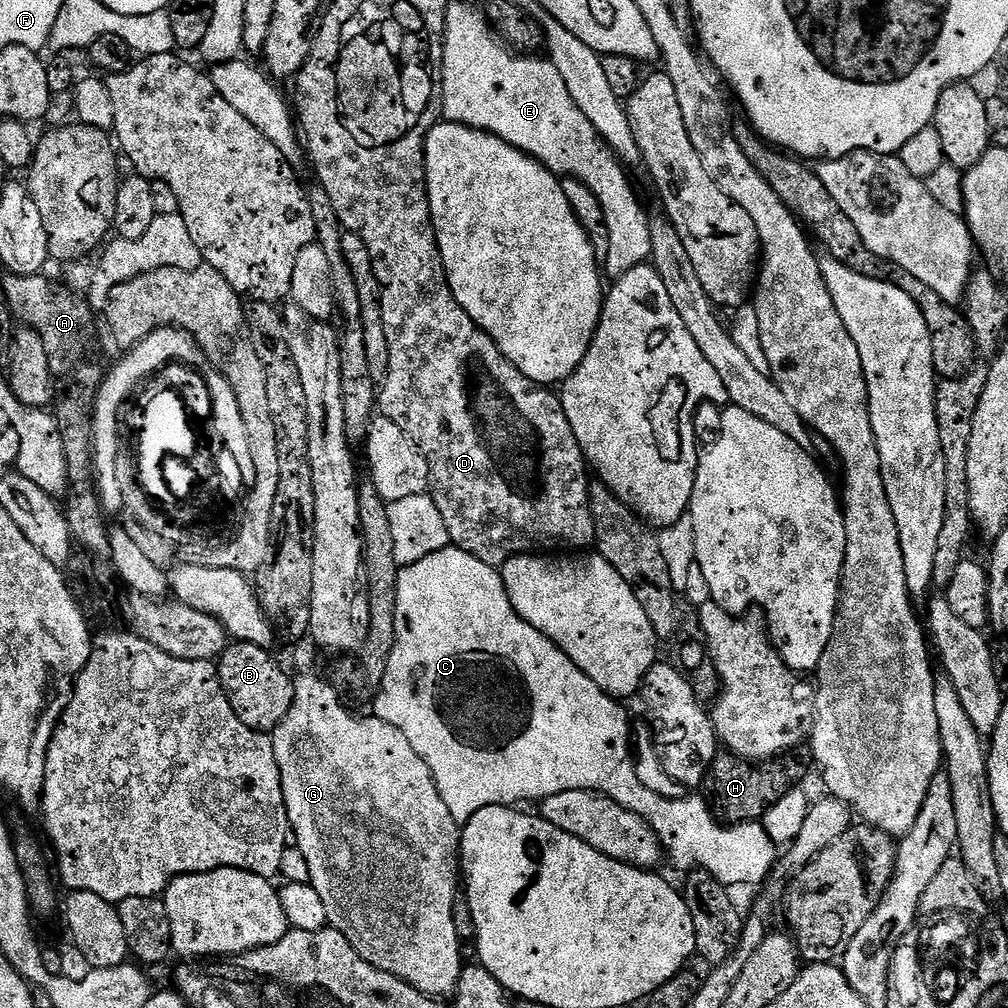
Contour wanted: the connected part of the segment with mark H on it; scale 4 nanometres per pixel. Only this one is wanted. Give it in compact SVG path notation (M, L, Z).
M727 750L721 751L706 777L706 799L713 813L737 824L763 821L774 802L786 798L786 794L805 783L803 780L807 778L808 768L810 772L814 761L807 751L800 751L804 750L793 750L757 764L741 760Z

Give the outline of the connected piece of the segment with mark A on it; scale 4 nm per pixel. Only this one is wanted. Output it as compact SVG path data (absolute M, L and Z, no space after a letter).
M5 275L2 300L8 304L13 317L21 325L32 328L42 338L46 354L50 358L53 377L60 378L73 366L85 359L84 351L92 340L93 309L83 295L75 296L68 288L47 280L47 275L14 276Z

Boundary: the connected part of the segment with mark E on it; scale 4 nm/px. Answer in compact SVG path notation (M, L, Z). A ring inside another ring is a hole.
M452 2L444 15L444 65L440 68L440 89L444 107L442 116L447 123L489 132L543 164L557 177L580 180L592 191L594 198L600 203L604 225L608 231L608 246L602 256L602 268L607 275L609 272L609 277L626 274L651 257L650 220L636 202L636 194L628 182L625 169L612 153L612 149L594 130L594 126L586 122L586 114L582 114L582 110L574 106L574 98L570 98L566 82L562 82L562 77L558 70L554 70L551 60L513 54L494 35L491 24L477 5L475 8L472 4Z

